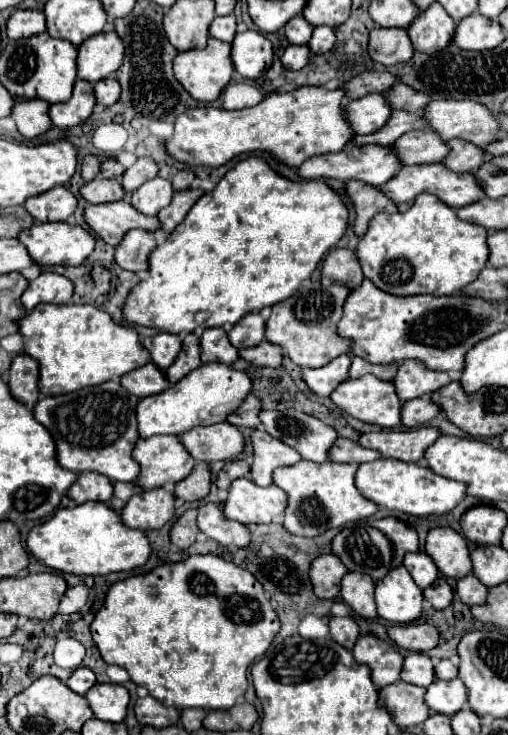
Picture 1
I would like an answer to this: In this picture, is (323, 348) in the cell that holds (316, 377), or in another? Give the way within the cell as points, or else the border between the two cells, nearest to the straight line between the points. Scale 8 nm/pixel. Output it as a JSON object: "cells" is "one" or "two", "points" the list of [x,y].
{"cells":"two","points":[[302,369],[321,368],[322,366],[325,366],[326,364],[332,362],[332,360],[340,356],[340,354],[350,355]]}

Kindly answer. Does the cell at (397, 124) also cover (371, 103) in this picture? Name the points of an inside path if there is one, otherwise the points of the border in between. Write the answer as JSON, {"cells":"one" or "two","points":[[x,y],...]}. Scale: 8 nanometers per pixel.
{"cells":"two","points":[[355,135],[368,135],[376,133],[376,130],[379,130],[382,126],[384,126],[384,124],[386,124],[388,118],[390,118],[393,111]]}

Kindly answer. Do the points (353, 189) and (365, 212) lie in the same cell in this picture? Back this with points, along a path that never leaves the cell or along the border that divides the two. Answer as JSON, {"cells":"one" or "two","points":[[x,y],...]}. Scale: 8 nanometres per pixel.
{"cells":"one","points":[[359,202]]}

